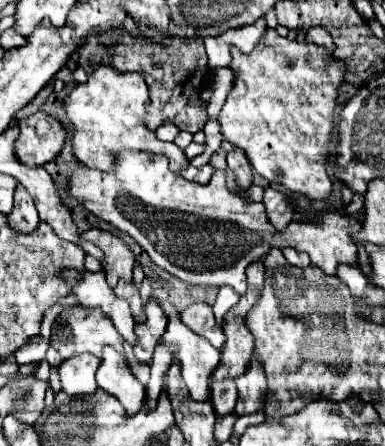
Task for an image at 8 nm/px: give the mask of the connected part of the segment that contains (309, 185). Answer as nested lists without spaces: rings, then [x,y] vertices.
[[[269,29],[249,55],[243,55],[237,49],[231,49],[231,55],[233,61],[229,63],[229,67],[237,71],[237,77],[219,113],[223,137],[231,145],[243,149],[249,155],[253,169],[267,181],[281,185],[287,193],[305,195],[309,203],[327,201],[333,191],[333,179],[327,173],[327,151],[333,133],[333,115],[339,107],[337,93],[347,73],[345,63],[329,55],[323,47],[289,41],[281,37],[275,29]]]

